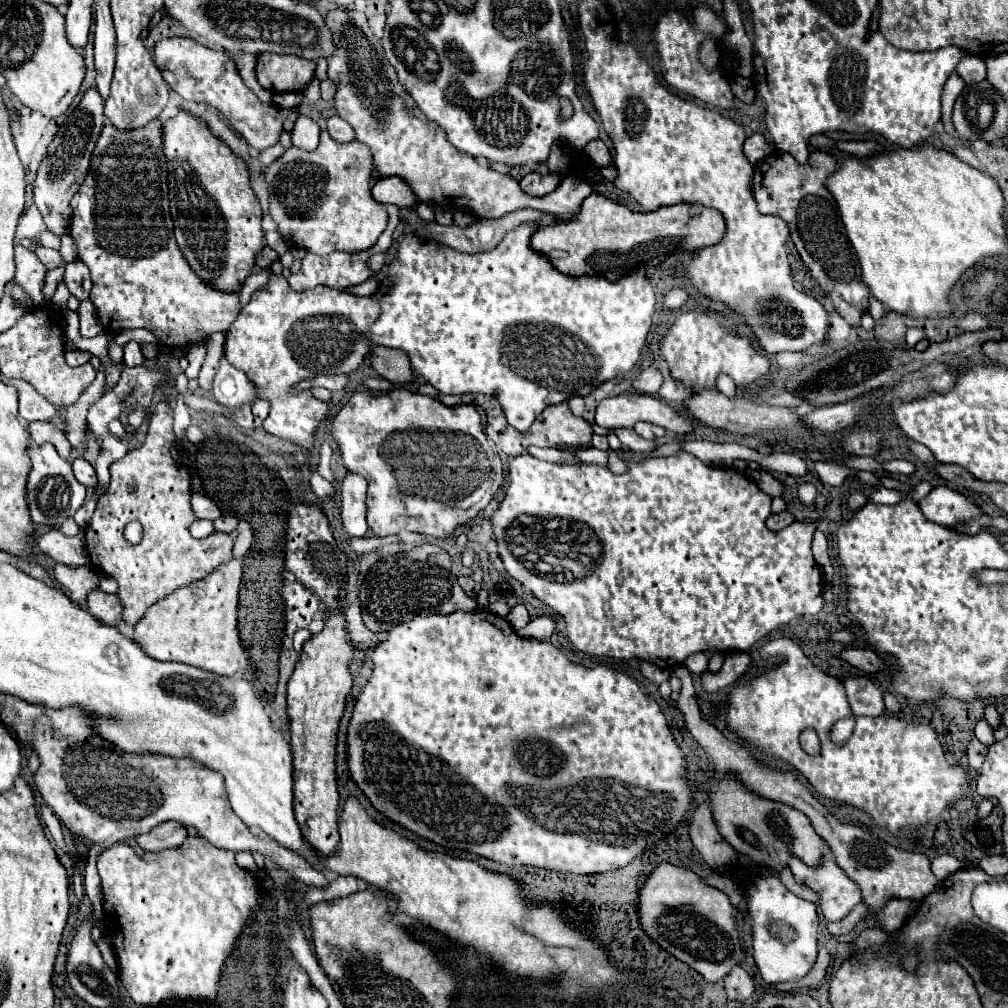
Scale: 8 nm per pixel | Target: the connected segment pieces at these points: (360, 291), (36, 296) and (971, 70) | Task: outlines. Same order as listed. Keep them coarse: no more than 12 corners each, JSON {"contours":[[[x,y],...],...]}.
{"contours":[[[369,278],[355,288],[355,296],[371,296],[379,292],[379,280]],[[15,248],[15,282],[31,294],[35,306],[47,268],[27,248]],[[965,54],[955,72],[965,84],[986,78],[982,58]]]}

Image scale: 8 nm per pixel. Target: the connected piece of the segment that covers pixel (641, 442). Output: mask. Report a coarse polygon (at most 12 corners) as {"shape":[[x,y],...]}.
{"shape":[[615,428],[615,436],[627,450],[651,452],[655,442],[629,428]]}

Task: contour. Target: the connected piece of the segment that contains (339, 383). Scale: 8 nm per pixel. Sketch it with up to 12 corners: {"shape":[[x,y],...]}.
{"shape":[[344,374],[317,376],[293,387],[293,392],[324,387],[343,389],[348,383]]}

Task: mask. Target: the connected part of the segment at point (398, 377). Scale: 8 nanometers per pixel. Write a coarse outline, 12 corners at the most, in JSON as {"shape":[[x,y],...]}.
{"shape":[[373,346],[371,366],[391,384],[415,378],[403,350]]}

